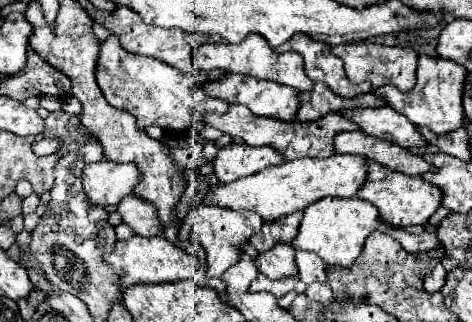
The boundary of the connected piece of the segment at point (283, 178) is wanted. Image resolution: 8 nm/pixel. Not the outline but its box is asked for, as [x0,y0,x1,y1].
[205,155,367,221]

